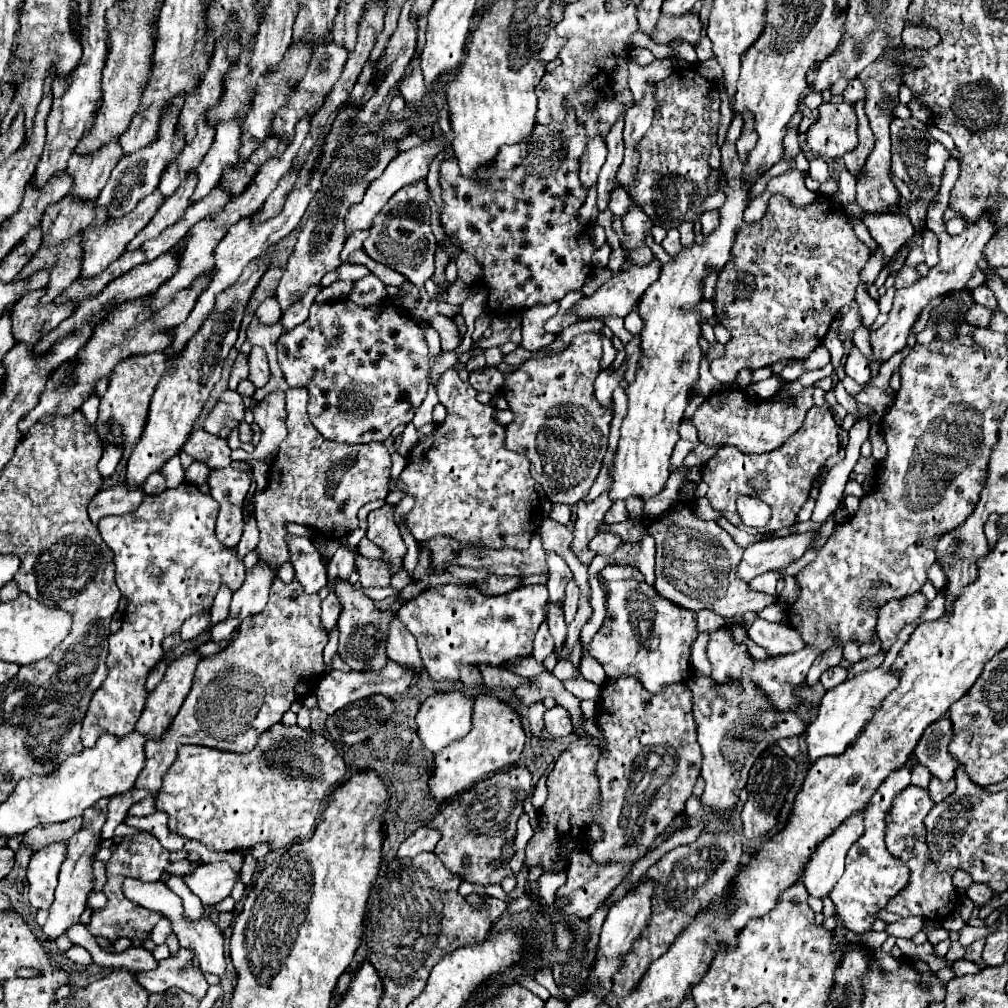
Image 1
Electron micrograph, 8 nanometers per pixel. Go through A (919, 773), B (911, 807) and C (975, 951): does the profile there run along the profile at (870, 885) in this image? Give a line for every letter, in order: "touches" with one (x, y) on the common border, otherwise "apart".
A: touches (911, 774)
B: touches (889, 850)
C: apart

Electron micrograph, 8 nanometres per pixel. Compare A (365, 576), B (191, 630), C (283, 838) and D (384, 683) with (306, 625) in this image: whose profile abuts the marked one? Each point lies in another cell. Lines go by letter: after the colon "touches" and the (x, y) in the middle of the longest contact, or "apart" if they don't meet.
A: apart
B: apart
C: touches (211, 748)
D: touches (326, 673)

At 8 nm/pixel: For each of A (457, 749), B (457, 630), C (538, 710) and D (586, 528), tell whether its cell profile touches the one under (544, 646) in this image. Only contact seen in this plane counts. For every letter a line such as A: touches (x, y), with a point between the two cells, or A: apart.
A: apart
B: touches (536, 632)
C: apart
D: apart

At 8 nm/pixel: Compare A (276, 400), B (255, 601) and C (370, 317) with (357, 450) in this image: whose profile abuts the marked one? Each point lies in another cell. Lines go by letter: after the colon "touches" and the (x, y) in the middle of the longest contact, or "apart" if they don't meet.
A: touches (285, 426)
B: touches (269, 566)
C: touches (321, 433)

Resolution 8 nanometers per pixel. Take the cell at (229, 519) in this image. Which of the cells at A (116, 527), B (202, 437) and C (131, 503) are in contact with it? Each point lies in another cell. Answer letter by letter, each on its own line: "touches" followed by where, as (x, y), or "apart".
A: touches (216, 523)
B: touches (220, 467)
C: apart

